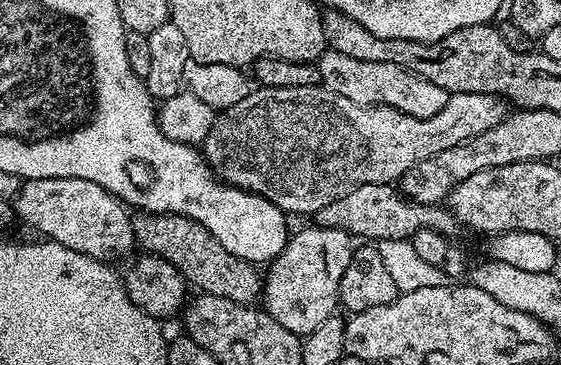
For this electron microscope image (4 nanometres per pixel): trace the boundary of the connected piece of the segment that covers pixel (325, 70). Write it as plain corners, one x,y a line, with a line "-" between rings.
332,50
323,53
321,59
316,61
316,66
320,83
335,94
343,94
343,98
351,98
351,102
394,108
415,118
431,118
439,114
439,110
447,106
447,98
450,95
443,90
443,86
435,86
435,82
427,82
425,78
415,75
414,72
408,72
406,68
385,62
359,62
359,58
350,58
347,54
339,54

